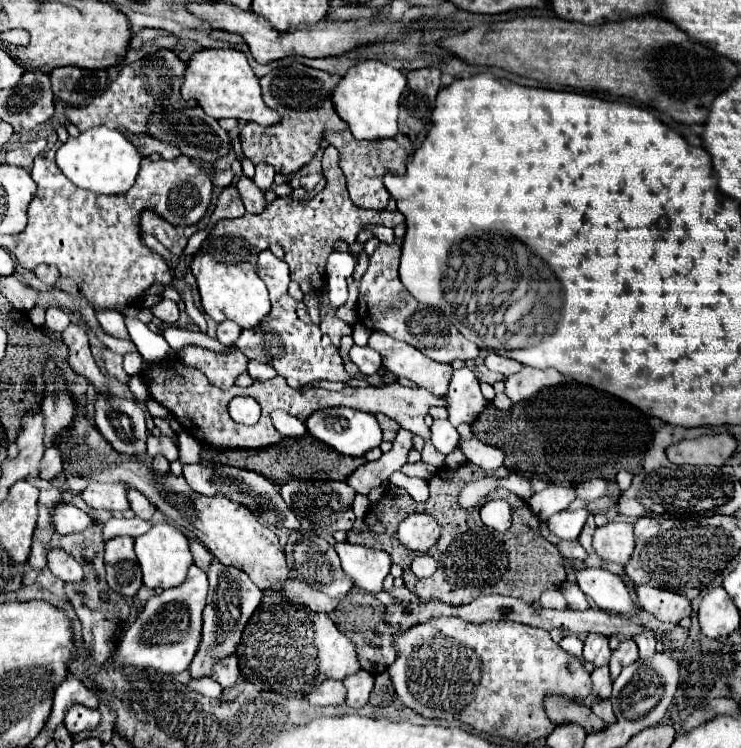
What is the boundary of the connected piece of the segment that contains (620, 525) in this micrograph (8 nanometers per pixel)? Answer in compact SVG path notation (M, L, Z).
M609 522L605 526L599 526L593 534L593 548L599 558L609 562L625 564L635 546L633 536L633 524L629 522Z

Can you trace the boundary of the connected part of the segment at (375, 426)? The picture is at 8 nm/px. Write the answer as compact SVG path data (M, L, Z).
M343 406L323 408L323 410L313 412L307 418L307 428L317 440L325 442L327 446L333 446L335 450L347 456L363 456L367 450L377 448L381 444L381 428L375 414L363 412L363 410L353 410L353 408L343 408Z

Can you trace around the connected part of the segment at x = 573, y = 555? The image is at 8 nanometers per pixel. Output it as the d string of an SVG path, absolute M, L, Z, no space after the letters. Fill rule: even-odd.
M561 540L559 544L557 544L557 548L559 548L559 552L565 556L565 558L571 558L571 560L585 560L587 558L587 552L585 552L585 548L577 542L577 540Z

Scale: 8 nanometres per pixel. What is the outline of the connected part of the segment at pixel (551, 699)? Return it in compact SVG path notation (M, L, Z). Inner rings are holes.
M547 694L543 706L545 706L545 712L553 724L575 722L575 724L581 724L587 732L597 732L597 730L605 728L605 722L601 718L597 718L591 712L591 708L587 708L575 700L569 700L565 696Z

